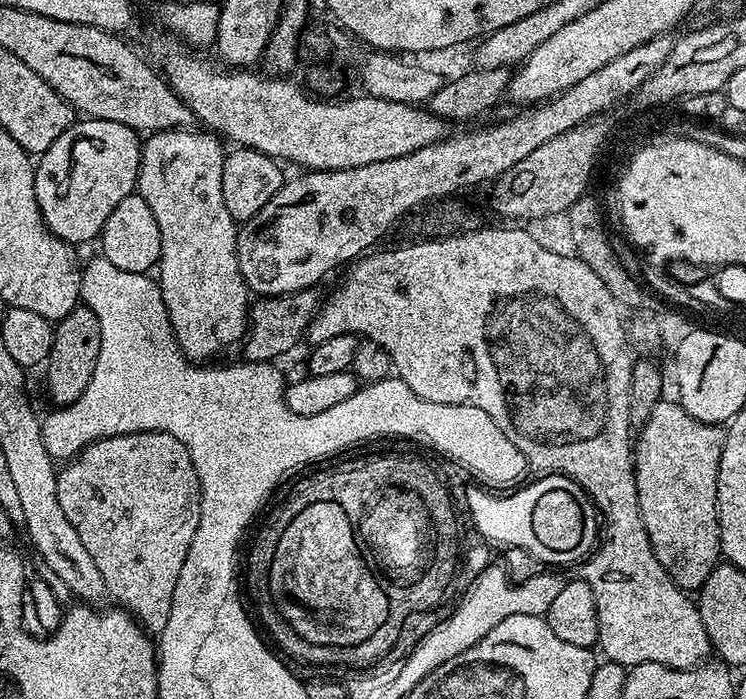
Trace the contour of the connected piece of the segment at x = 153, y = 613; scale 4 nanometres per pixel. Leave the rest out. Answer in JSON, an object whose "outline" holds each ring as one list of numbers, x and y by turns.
{"outline":[[135,432,134,434,118,434,110,438,95,440,80,451,79,456,72,457,57,471,58,506,62,506,62,514,70,518,70,526,78,530,78,538,82,538,82,546,94,558,94,566,102,573,102,582,106,582,108,596,119,607,129,612,133,620,148,634,158,634,166,630,166,618,170,618,170,602,174,602,174,586,178,586,178,574,182,574,182,562,186,562,186,554,190,554,190,542,194,542,194,530,198,530,200,517,200,483,194,470,194,462,190,458,190,450,174,438,174,434,165,432]]}

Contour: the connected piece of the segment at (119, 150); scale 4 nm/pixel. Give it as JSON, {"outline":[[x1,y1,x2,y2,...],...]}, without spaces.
{"outline":[[80,118,71,124,35,165,36,197,46,227,73,246,95,241,114,206,137,191,141,147,138,133,122,122]]}

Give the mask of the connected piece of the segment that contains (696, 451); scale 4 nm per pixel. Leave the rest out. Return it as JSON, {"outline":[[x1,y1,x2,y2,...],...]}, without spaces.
{"outline":[[675,399,657,402,644,425,638,428,640,437,634,440,634,467,638,486,638,506,650,546,672,576,673,582,685,590,699,590,721,563,720,515,716,512,718,470,724,449,725,429,719,424,698,422]]}

